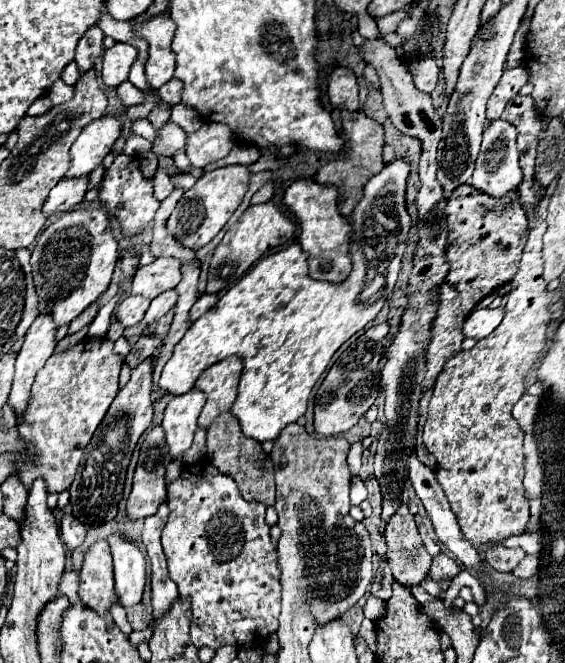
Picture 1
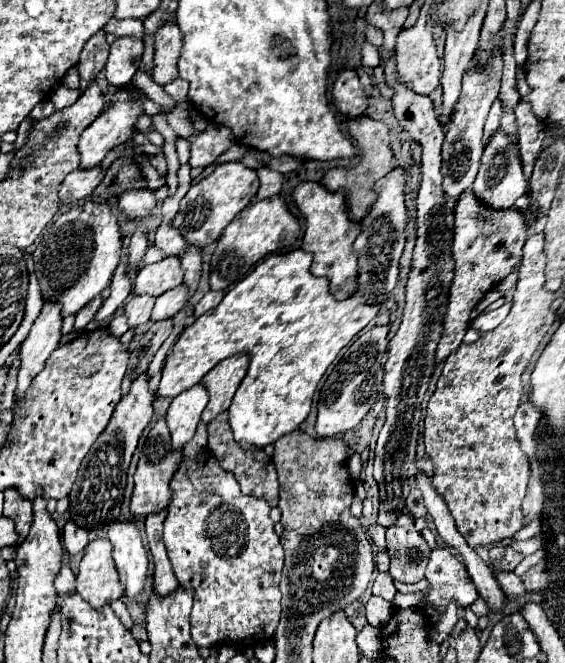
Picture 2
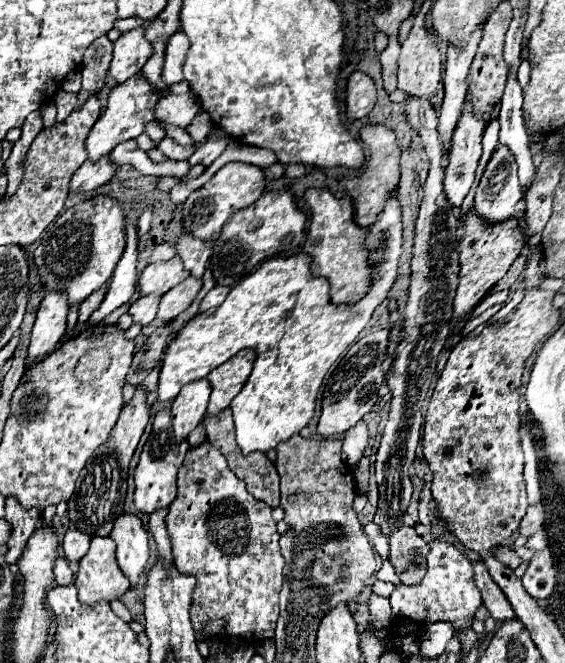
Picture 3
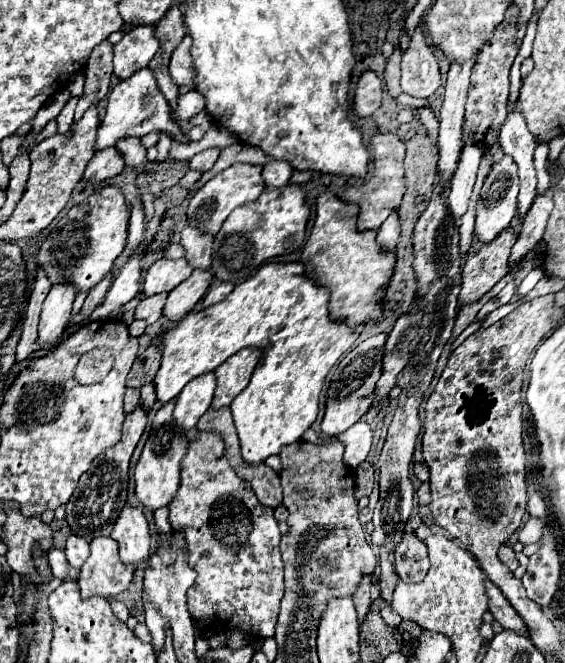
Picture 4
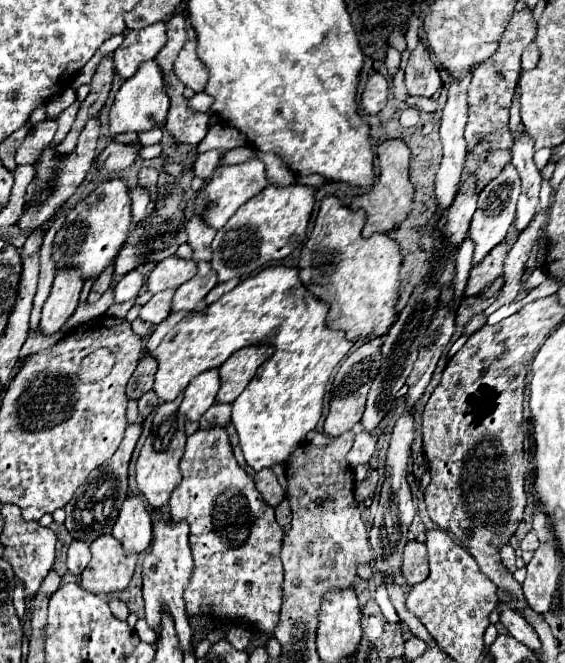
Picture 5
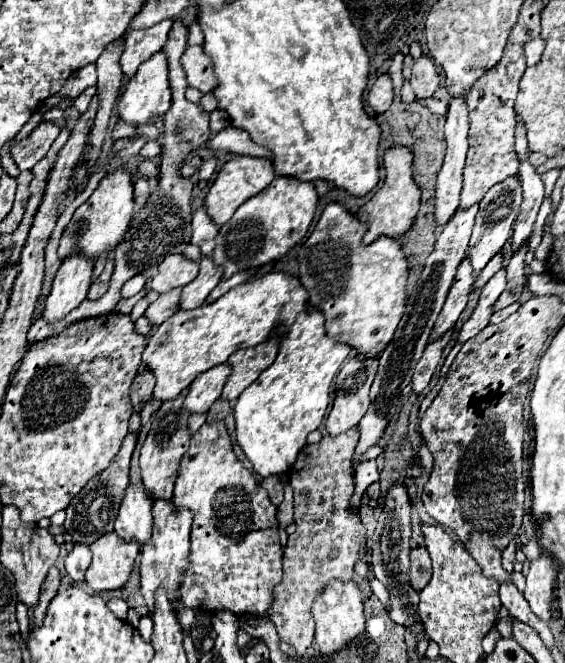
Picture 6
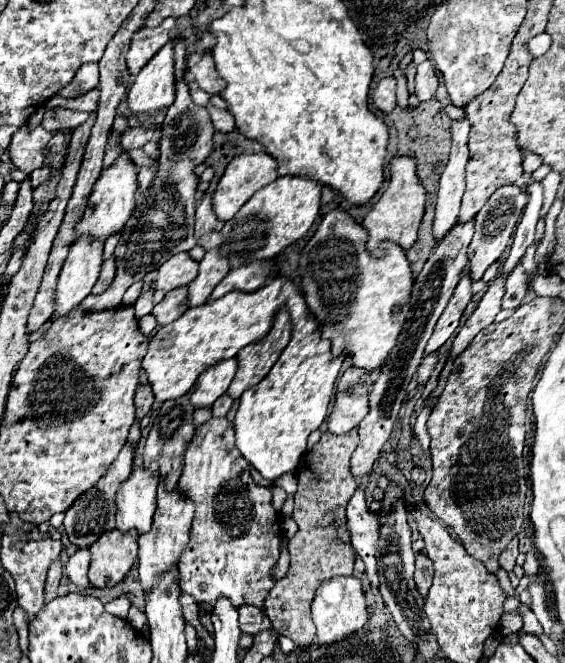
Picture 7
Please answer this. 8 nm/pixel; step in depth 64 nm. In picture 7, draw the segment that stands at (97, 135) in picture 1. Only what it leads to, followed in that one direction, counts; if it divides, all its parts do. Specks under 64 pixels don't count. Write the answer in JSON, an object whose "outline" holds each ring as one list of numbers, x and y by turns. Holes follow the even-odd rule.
{"outline":[[172,44,160,52,138,72,126,98,132,116,152,116,166,110,174,102,174,52]]}

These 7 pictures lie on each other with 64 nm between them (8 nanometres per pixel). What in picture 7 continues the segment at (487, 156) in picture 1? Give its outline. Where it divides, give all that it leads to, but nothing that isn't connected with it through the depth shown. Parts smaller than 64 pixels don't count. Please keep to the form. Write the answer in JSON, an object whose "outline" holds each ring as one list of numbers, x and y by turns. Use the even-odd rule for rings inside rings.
{"outline":[[508,184,504,188,498,188,486,200,484,208,476,214,476,232,474,232,474,238,468,246,468,262,470,262,472,280,480,280,480,276,486,272,486,268,500,258,500,254,508,246,508,240,520,220,520,214,522,214,522,208,526,206,526,202,528,202,526,192,516,184]]}

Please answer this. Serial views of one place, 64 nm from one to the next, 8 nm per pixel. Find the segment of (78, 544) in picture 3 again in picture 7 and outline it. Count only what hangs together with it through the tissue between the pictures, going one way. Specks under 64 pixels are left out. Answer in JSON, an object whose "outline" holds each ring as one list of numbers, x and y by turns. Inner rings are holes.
{"outline":[[78,548,68,558,68,564,66,564,66,574,68,574,70,582,76,584,82,590,90,588,90,582,88,582,88,576,86,576,88,566,90,566,90,552,88,552,88,548]]}

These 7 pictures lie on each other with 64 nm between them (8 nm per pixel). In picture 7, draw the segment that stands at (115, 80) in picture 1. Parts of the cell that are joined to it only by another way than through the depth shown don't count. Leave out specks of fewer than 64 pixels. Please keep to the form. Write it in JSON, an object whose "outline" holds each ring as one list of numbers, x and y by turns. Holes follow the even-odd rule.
{"outline":[[166,18,160,26,156,28,140,28,132,42,130,42,130,50,126,54,126,66,128,72,132,76,136,76,140,72,140,68,164,46,168,44,172,32,174,32,174,18]]}

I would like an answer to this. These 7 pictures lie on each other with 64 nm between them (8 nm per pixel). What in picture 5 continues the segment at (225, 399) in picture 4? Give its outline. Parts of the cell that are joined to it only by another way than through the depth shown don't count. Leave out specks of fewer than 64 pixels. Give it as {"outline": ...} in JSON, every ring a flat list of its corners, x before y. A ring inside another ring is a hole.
{"outline":[[248,346,234,352,220,368,220,390,216,402,234,402,254,378,258,366,272,354,270,346]]}

